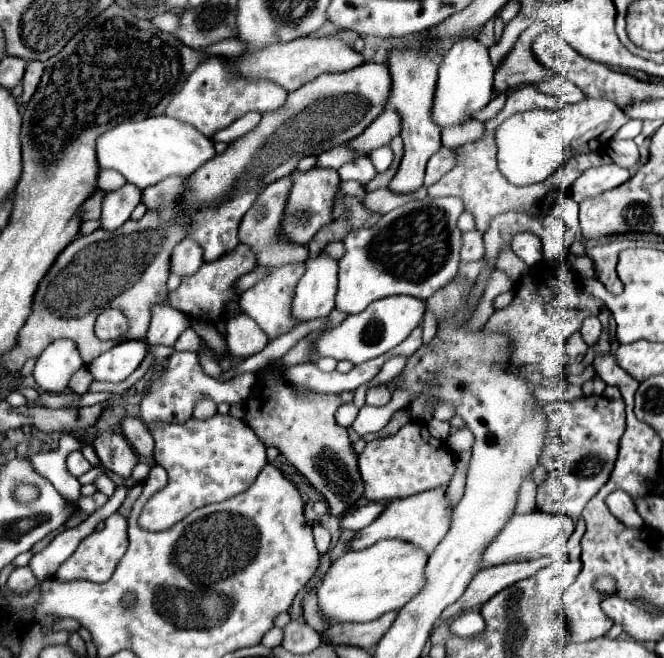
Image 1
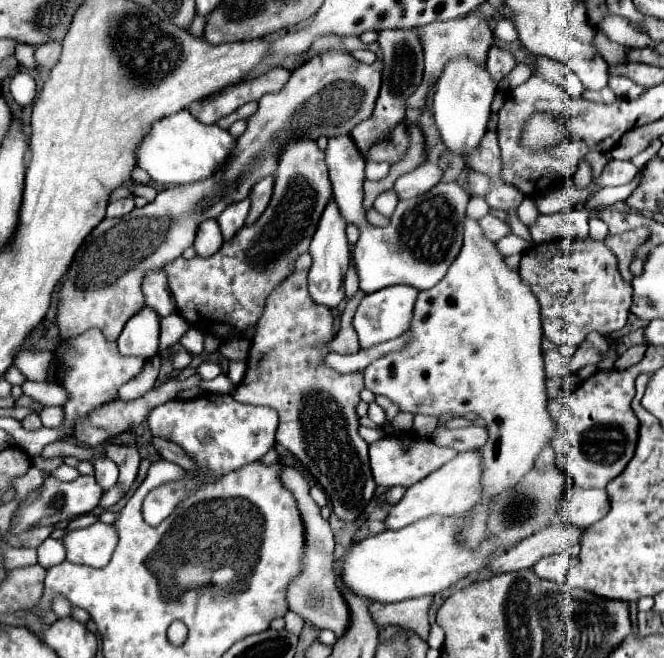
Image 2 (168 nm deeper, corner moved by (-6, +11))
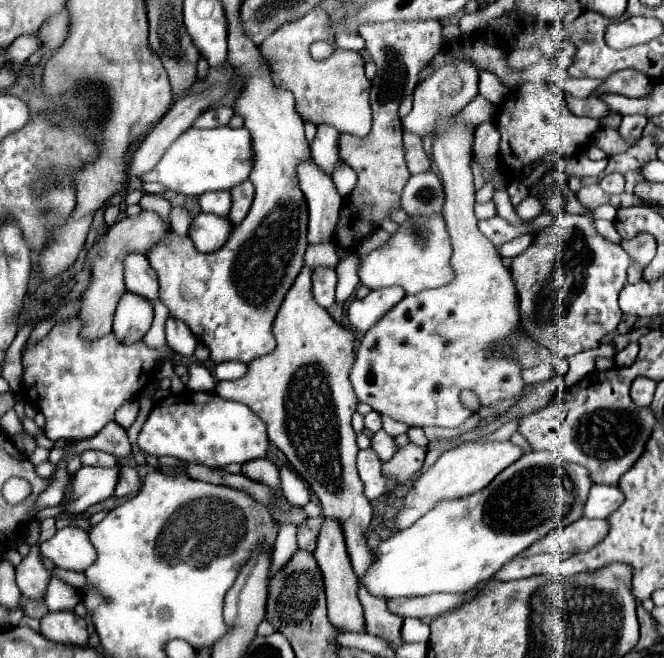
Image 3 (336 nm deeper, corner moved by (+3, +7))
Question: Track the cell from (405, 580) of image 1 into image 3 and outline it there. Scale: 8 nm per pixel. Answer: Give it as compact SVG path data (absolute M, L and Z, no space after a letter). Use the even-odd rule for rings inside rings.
M529 452L481 492L457 500L441 500L413 526L383 540L363 582L371 594L387 600L475 590L533 542L579 520L589 488L587 468L557 460L551 452Z

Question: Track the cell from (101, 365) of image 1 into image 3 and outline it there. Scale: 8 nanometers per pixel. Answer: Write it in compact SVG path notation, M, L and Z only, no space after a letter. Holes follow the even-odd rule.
M125 292L117 304L113 334L121 342L135 342L141 340L153 322L153 304L143 296L133 296L133 292Z

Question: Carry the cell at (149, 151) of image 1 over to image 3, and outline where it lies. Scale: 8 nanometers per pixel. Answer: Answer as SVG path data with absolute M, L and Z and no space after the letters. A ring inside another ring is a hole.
M189 128L183 132L165 156L159 160L157 168L143 174L143 182L159 182L173 192L185 196L201 196L209 190L231 190L237 184L245 182L253 168L253 146L247 128L213 128L213 130L197 130Z

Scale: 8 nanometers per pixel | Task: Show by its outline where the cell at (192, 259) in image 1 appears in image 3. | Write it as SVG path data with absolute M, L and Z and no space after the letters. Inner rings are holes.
M199 212L193 216L193 222L189 226L189 236L199 252L213 252L227 242L231 230L233 224L229 224L229 218L221 220L221 216L217 218L213 214Z

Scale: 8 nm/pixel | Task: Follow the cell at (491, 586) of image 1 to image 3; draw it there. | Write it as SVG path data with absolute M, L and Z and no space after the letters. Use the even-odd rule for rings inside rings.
M581 518L567 528L555 530L547 534L543 540L535 542L529 550L523 552L523 556L533 556L541 552L585 552L589 548L595 548L609 532L609 522L607 520L589 520Z

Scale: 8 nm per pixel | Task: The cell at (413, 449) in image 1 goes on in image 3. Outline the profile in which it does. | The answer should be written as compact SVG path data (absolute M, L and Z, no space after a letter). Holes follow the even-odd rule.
M371 448L359 452L357 470L359 470L361 482L365 486L365 496L369 500L375 500L381 494L385 494L385 492L395 488L395 482L381 474L381 460L377 458L377 454Z

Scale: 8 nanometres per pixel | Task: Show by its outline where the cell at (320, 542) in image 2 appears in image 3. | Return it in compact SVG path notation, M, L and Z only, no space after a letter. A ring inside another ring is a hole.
M267 458L249 460L249 462L243 464L241 472L243 472L247 478L255 480L255 482L263 482L263 484L275 488L275 490L279 492L279 500L277 500L277 504L279 504L281 508L287 508L287 506L289 506L287 500L285 500L285 496L283 496L283 492L281 492L281 488L279 488L279 486L281 486L279 470L277 470L277 466L275 466L273 462L269 462Z

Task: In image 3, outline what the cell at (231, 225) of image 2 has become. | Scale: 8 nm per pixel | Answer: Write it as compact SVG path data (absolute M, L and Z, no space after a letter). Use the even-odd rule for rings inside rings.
M205 192L199 196L199 204L203 212L211 212L217 216L229 216L231 192Z

